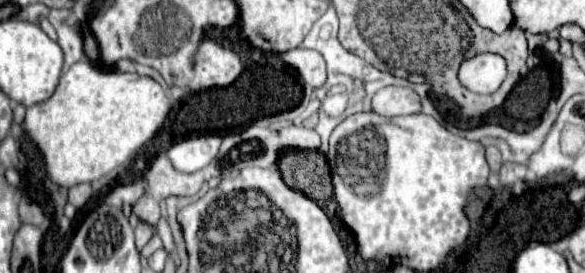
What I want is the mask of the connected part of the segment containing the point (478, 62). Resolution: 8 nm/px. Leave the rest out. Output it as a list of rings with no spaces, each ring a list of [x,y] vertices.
[[[477,53],[463,59],[457,77],[473,93],[495,93],[507,75],[505,59],[495,53]]]

